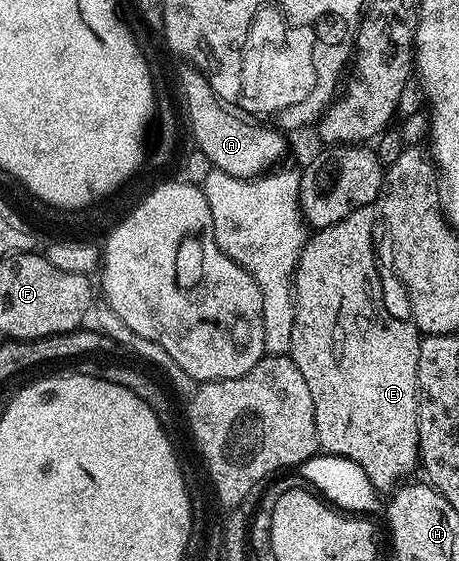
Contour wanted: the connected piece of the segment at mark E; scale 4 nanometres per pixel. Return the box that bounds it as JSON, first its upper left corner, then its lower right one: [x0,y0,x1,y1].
[289,206,420,492]

